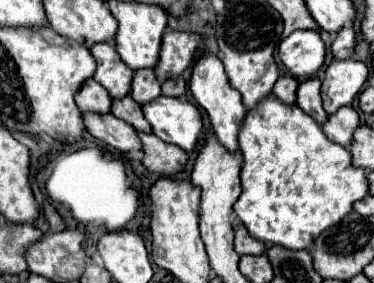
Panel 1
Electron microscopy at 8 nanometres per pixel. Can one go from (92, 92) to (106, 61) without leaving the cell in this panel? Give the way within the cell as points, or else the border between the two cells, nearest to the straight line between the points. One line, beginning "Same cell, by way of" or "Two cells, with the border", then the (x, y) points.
Two cells, with the border (93, 78), (95, 81), (97, 81), (97, 83), (100, 83), (107, 90), (107, 93), (109, 93), (111, 99), (114, 100)

